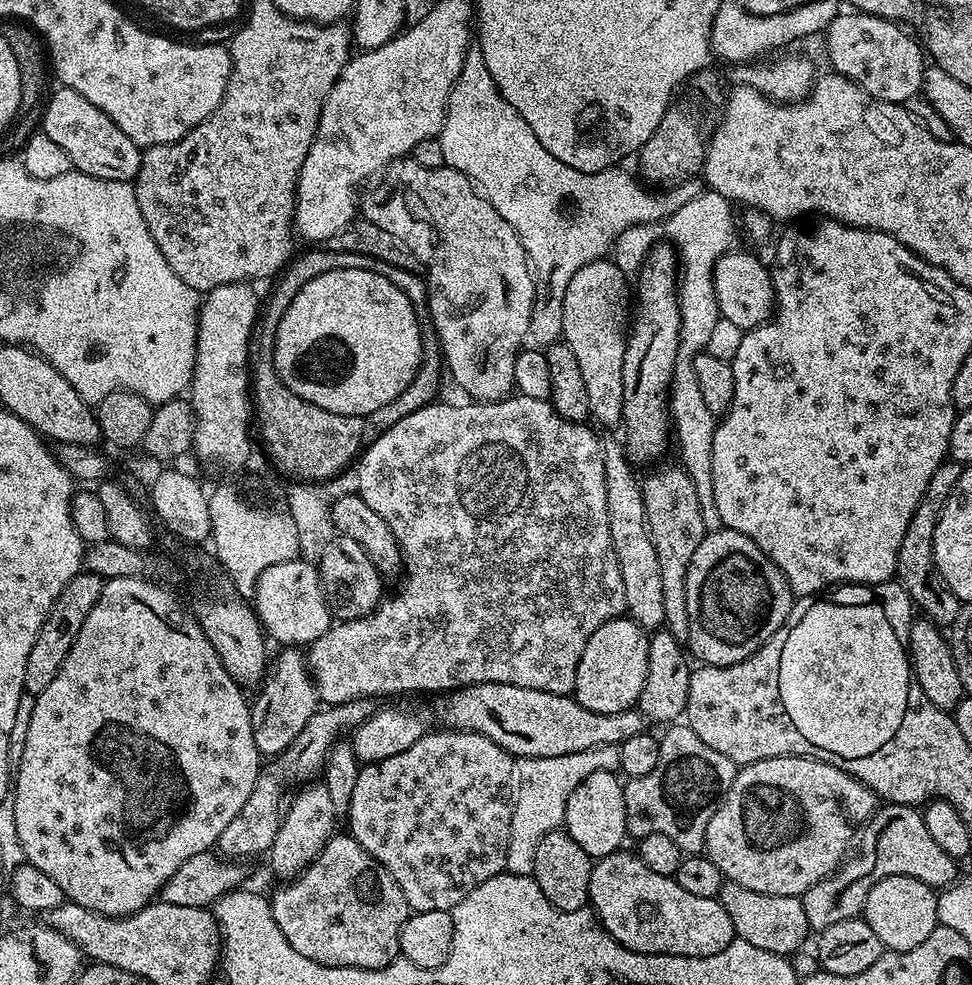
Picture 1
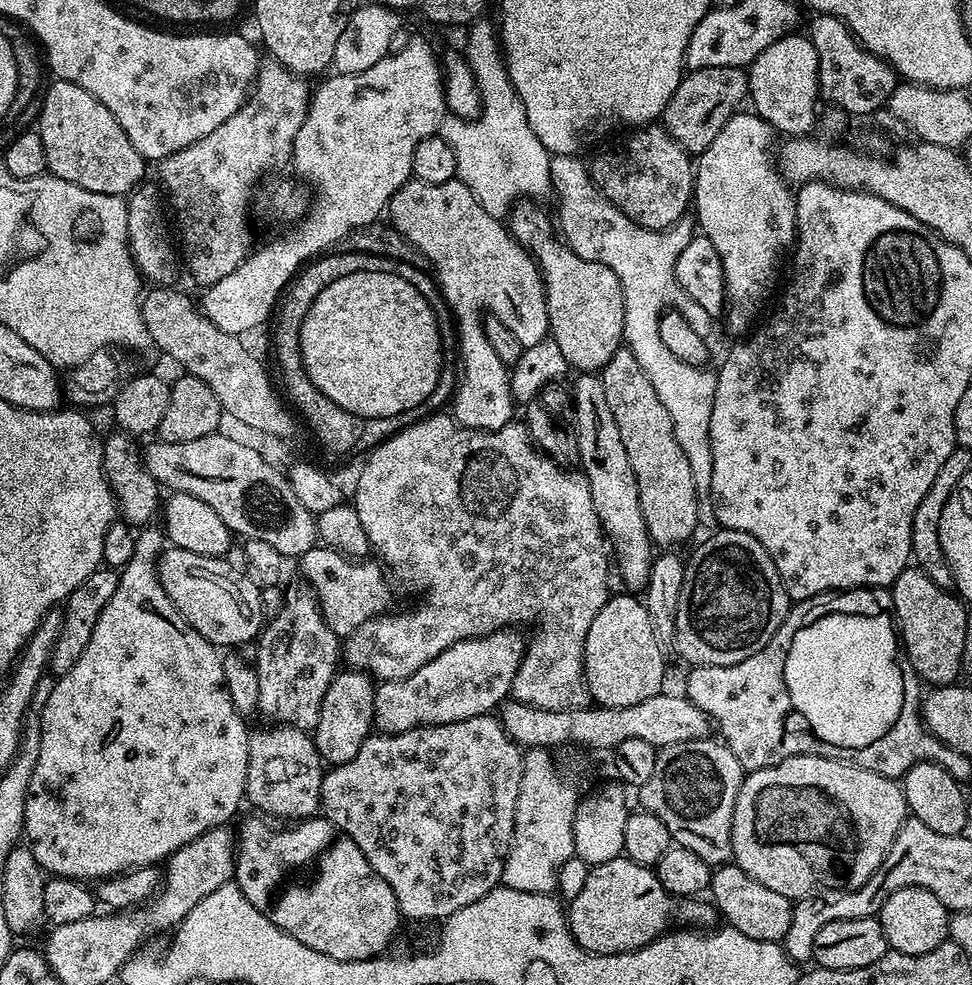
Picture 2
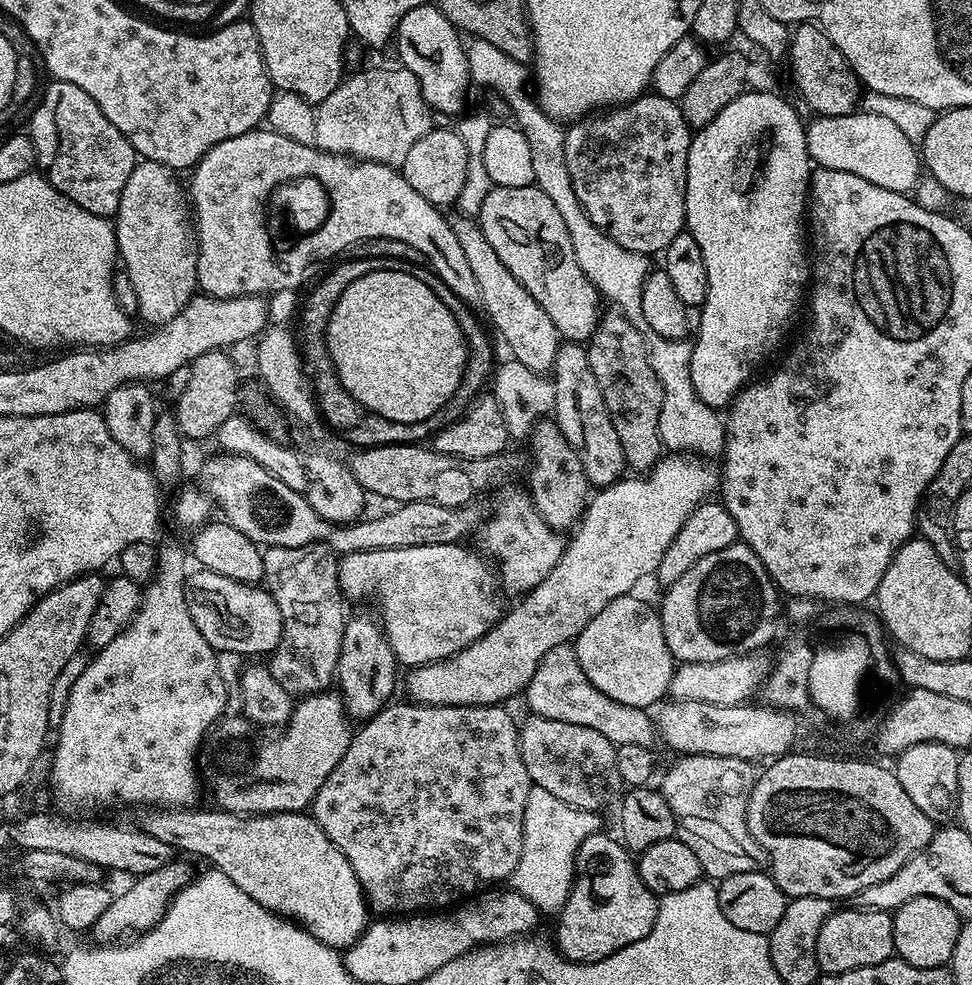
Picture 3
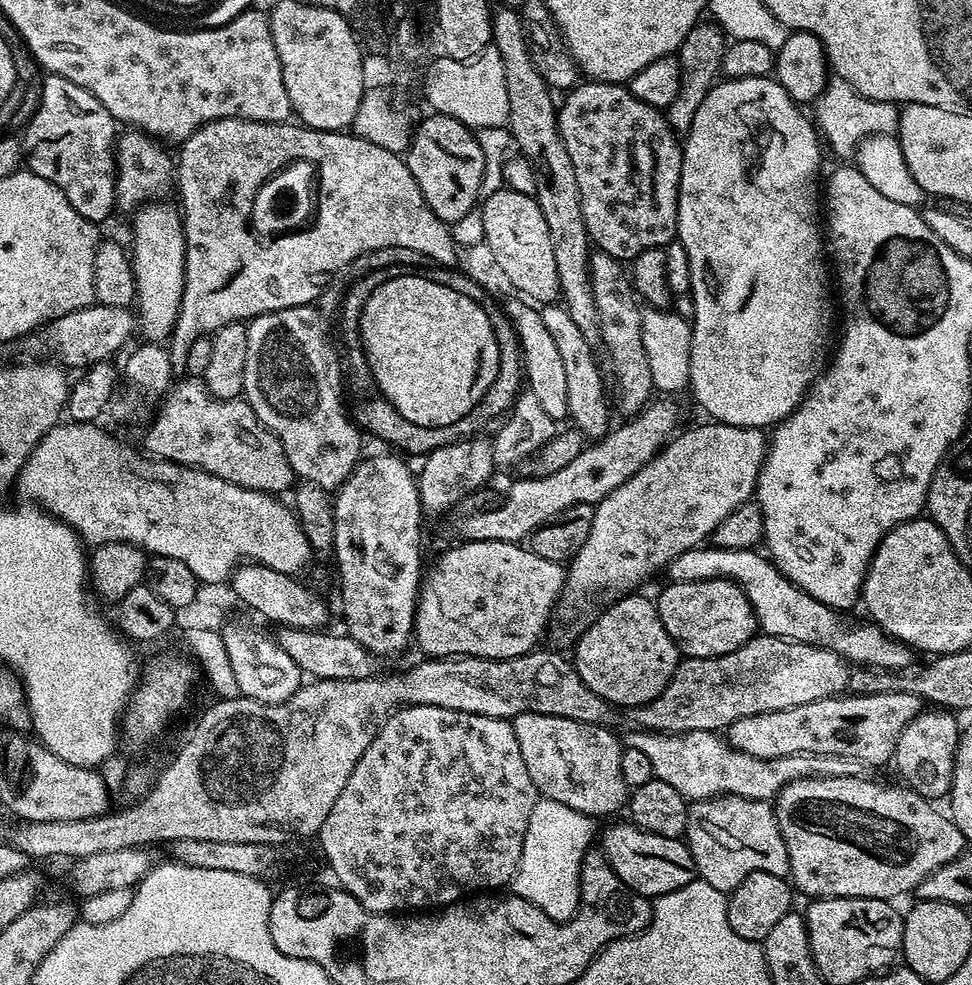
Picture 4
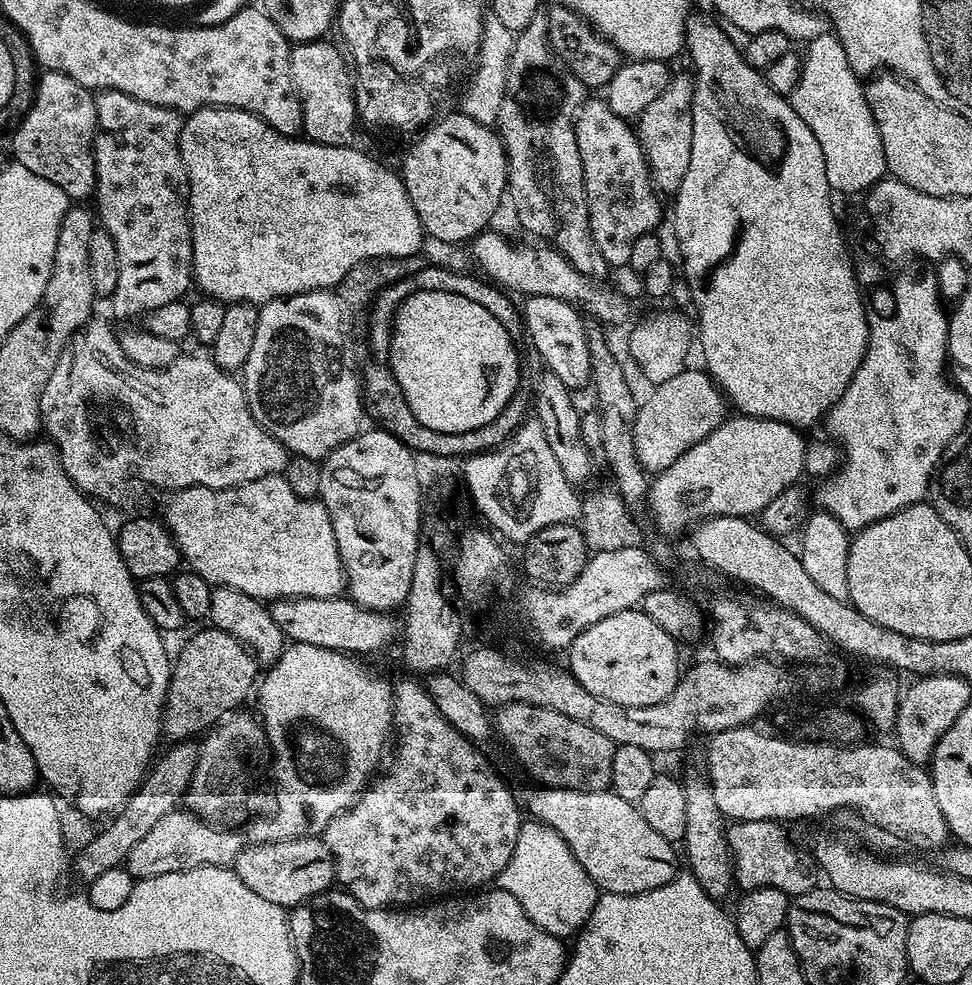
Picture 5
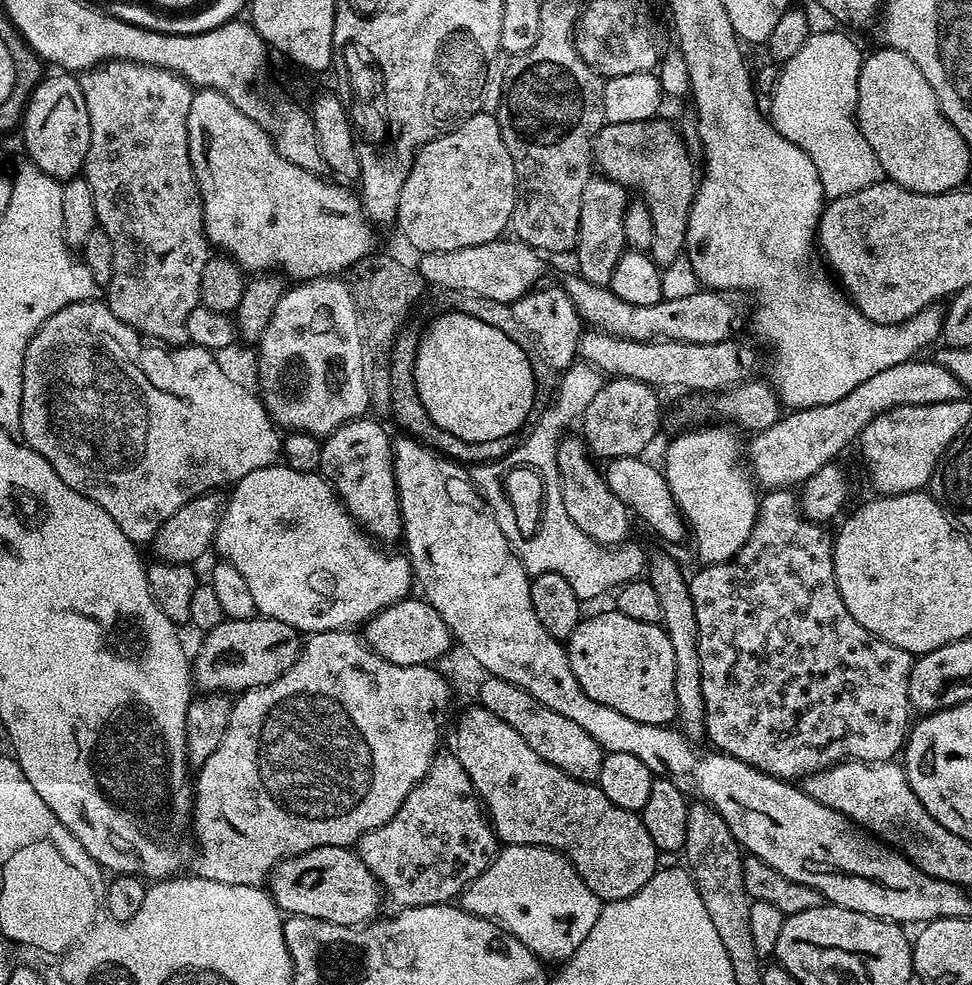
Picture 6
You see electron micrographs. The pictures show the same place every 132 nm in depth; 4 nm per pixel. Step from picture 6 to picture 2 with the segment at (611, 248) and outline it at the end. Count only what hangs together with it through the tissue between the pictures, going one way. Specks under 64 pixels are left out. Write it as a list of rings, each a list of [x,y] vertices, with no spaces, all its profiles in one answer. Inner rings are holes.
[[[653,122],[629,131],[617,148],[604,152],[590,160],[590,175],[600,192],[618,210],[622,210],[636,224],[663,232],[679,220],[685,219],[694,200],[694,160],[684,147],[664,129],[663,123]]]

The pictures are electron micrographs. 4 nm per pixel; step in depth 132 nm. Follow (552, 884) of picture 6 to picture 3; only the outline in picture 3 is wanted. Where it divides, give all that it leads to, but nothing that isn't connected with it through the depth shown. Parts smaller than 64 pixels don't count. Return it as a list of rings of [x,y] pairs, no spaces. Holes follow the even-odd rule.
[[[533,787],[526,798],[522,822],[522,854],[510,877],[511,891],[522,894],[536,908],[537,913],[555,917],[566,906],[576,875],[576,852],[598,831],[601,817],[595,812],[566,806],[562,798],[554,798],[546,790]]]

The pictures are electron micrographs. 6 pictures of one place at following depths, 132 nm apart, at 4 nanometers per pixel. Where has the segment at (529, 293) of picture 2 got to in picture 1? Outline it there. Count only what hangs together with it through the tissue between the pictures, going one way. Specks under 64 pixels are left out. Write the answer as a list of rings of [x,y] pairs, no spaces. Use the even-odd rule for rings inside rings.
[[[401,158],[392,161],[384,169],[382,175],[379,177],[378,183],[380,185],[376,188],[376,200],[361,199],[358,204],[359,211],[362,213],[363,219],[374,222],[374,226],[382,226],[382,230],[390,230],[390,234],[394,234],[394,238],[402,238],[402,242],[406,242],[406,246],[410,246],[410,250],[414,250],[414,254],[418,254],[418,258],[424,264],[426,283],[428,286],[430,318],[432,319],[434,330],[440,339],[440,350],[447,371],[449,373],[452,371],[452,378],[457,386],[464,388],[465,394],[468,395],[465,397],[471,398],[473,401],[488,403],[490,401],[504,399],[514,388],[513,364],[516,361],[516,353],[521,351],[522,345],[525,343],[528,335],[530,314],[536,301],[536,281],[534,279],[534,273],[528,263],[528,256],[524,253],[524,247],[518,238],[518,234],[514,234],[510,222],[506,222],[506,218],[502,218],[502,214],[498,214],[498,210],[494,210],[494,206],[490,206],[490,202],[478,191],[472,179],[453,168],[447,166],[442,168],[418,166],[416,160]]]

